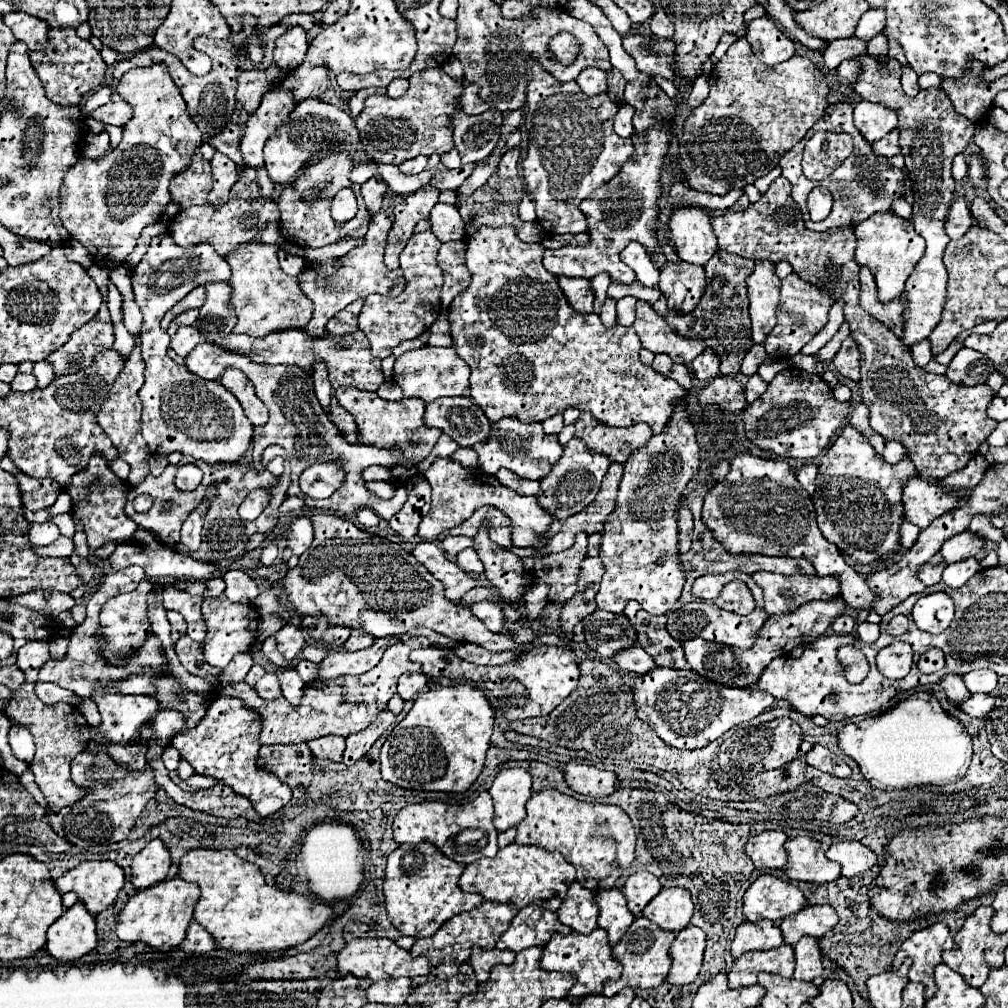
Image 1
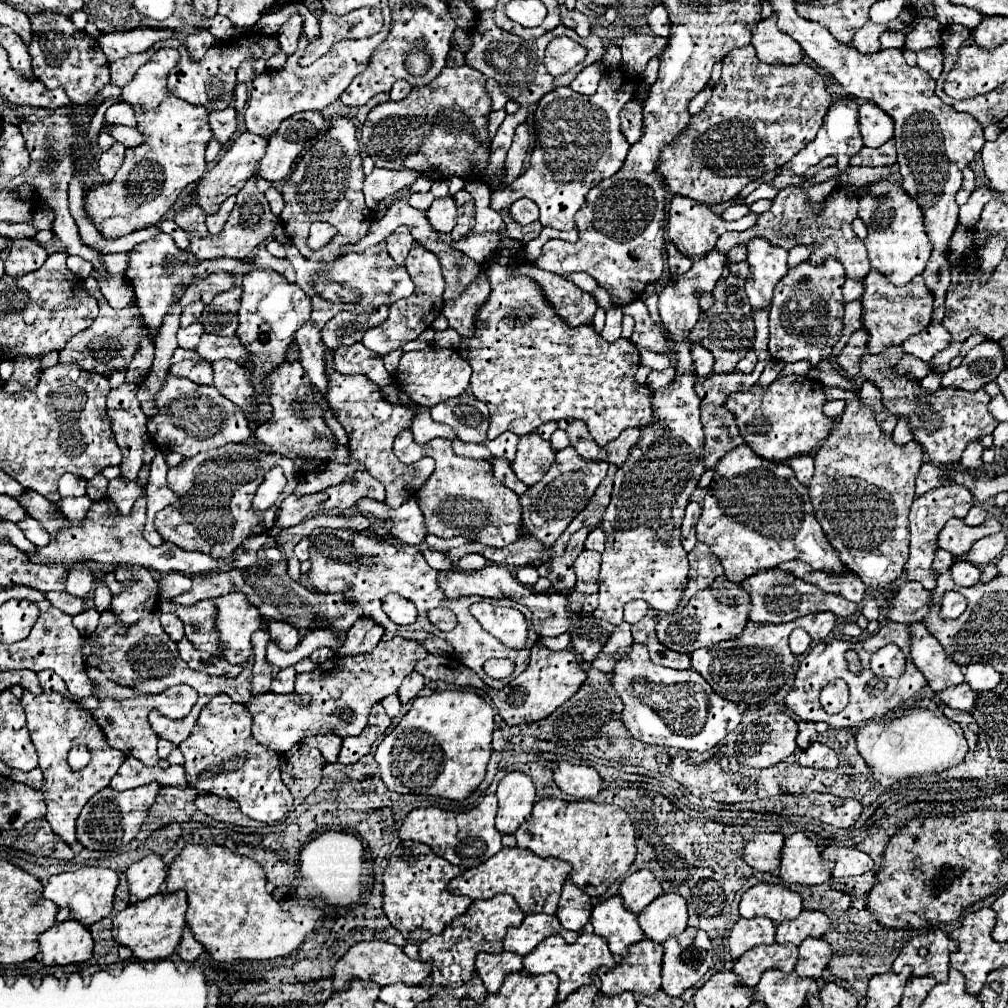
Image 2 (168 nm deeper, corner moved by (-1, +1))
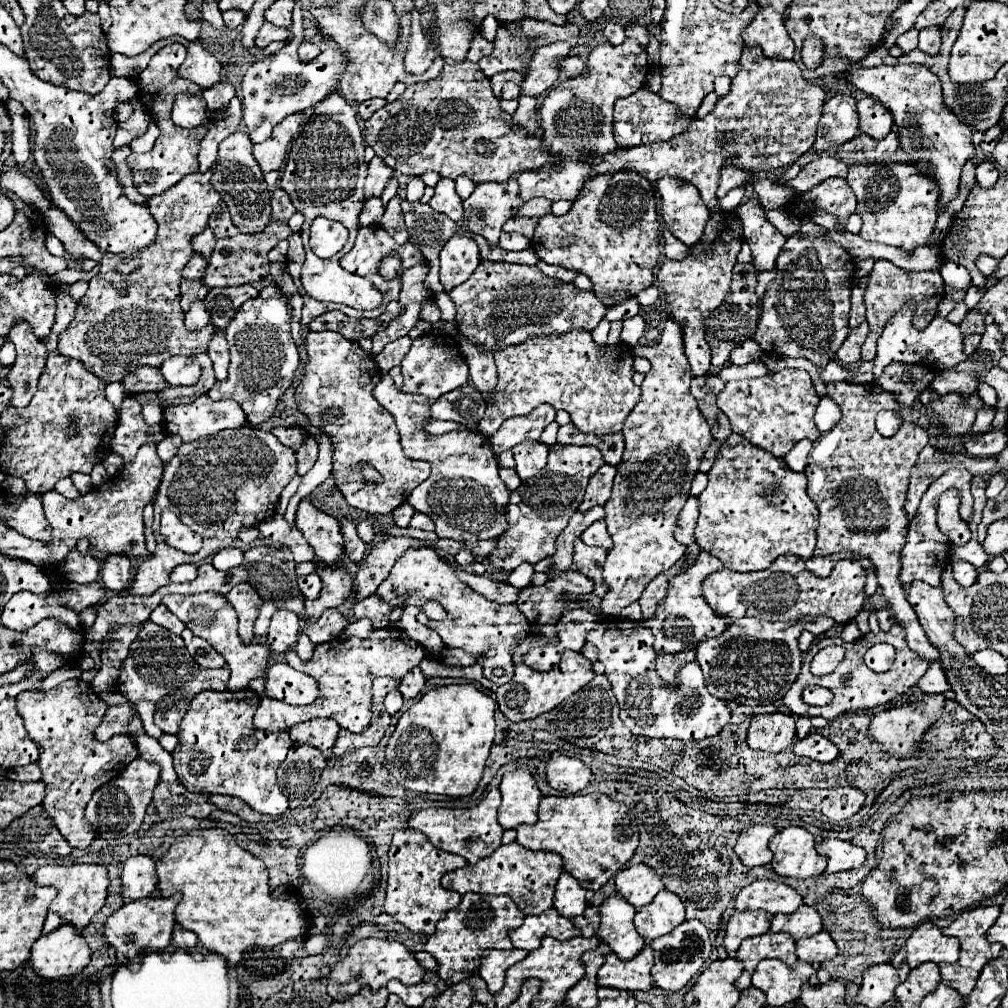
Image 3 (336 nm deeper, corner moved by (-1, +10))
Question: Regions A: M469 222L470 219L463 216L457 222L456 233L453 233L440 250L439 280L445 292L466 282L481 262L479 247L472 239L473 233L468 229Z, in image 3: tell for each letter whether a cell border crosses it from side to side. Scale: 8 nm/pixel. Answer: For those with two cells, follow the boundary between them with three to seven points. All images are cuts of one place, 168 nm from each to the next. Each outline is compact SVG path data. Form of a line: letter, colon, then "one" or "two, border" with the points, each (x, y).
A: one

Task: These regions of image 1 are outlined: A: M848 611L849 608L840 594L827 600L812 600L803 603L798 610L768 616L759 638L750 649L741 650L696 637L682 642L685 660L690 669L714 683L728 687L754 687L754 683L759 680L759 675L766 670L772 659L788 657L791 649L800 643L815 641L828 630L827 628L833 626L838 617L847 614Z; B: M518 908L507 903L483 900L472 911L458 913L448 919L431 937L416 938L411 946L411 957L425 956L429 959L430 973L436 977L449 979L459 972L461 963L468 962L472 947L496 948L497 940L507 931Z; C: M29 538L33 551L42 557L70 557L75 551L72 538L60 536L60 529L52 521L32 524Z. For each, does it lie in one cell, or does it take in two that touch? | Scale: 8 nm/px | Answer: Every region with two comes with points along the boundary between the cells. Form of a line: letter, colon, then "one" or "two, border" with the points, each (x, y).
A: one
B: one
C: two, border (59, 535), (51, 544), (44, 546), (31, 544)

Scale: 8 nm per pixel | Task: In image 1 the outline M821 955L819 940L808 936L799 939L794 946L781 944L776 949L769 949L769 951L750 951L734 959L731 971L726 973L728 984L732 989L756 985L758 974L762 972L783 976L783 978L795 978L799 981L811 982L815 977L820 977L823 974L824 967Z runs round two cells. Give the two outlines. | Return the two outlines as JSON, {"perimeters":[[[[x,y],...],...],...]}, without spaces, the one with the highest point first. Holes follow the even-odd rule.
{"perimeters":[[[[805,936],[793,946],[795,954],[795,970],[792,978],[811,982],[823,974],[823,963],[819,940]]],[[[781,944],[776,949],[769,951],[750,951],[735,958],[731,971],[726,973],[729,987],[738,989],[756,985],[758,974],[772,973],[792,978],[795,970],[795,954],[793,946]]]]}

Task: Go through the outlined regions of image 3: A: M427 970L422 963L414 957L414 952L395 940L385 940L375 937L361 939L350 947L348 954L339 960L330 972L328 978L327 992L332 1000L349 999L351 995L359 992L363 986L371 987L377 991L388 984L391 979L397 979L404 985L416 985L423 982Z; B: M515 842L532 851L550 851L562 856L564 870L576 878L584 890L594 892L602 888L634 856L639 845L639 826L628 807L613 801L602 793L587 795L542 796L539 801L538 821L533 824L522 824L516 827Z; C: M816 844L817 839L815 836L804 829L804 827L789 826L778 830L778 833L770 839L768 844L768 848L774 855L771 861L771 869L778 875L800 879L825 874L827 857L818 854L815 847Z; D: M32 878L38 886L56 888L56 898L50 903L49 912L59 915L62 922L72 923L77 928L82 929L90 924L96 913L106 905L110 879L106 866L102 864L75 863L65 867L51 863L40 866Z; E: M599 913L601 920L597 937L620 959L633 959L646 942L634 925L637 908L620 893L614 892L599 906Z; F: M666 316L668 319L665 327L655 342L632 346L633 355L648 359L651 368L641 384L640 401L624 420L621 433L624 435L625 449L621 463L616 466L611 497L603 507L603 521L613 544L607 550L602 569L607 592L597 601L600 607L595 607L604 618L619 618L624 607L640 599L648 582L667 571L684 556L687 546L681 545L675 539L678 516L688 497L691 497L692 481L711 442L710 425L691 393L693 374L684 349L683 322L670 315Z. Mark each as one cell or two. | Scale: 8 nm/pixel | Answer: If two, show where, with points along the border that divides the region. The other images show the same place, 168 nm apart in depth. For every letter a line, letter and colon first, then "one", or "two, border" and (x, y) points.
A: one
B: one
C: one
D: one
E: one
F: one

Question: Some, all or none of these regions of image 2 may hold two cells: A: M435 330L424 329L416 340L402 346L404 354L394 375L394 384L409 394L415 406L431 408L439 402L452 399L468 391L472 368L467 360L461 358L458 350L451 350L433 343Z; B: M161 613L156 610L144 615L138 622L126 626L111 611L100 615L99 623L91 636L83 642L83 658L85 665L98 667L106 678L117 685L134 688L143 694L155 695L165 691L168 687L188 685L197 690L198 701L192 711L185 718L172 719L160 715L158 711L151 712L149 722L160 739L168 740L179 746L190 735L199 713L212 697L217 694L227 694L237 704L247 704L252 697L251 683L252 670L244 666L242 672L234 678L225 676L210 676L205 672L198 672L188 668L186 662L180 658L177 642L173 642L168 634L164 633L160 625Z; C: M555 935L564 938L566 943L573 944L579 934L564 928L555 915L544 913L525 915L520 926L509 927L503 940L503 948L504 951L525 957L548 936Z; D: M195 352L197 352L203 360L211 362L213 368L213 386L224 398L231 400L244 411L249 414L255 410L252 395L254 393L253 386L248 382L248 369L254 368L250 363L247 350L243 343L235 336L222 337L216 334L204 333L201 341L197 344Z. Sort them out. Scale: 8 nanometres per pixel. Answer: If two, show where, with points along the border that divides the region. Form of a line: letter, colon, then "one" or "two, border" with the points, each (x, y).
A: two, border (433, 343), (420, 349), (404, 352)
B: one
C: one
D: two, border (211, 363), (216, 359), (227, 357), (246, 367)

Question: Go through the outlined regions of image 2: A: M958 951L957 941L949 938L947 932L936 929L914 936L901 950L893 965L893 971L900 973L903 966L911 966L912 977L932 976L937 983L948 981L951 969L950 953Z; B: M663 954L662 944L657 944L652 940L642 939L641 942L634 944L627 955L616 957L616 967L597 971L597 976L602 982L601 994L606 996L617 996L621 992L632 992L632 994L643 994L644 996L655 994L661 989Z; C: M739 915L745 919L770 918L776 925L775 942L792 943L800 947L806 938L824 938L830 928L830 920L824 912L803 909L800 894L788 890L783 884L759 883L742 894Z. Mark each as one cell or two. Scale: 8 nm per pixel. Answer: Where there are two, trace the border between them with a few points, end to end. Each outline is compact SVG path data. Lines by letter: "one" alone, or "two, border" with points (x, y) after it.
A: one
B: one
C: two, border (803, 909), (794, 919), (782, 920), (776, 925)

